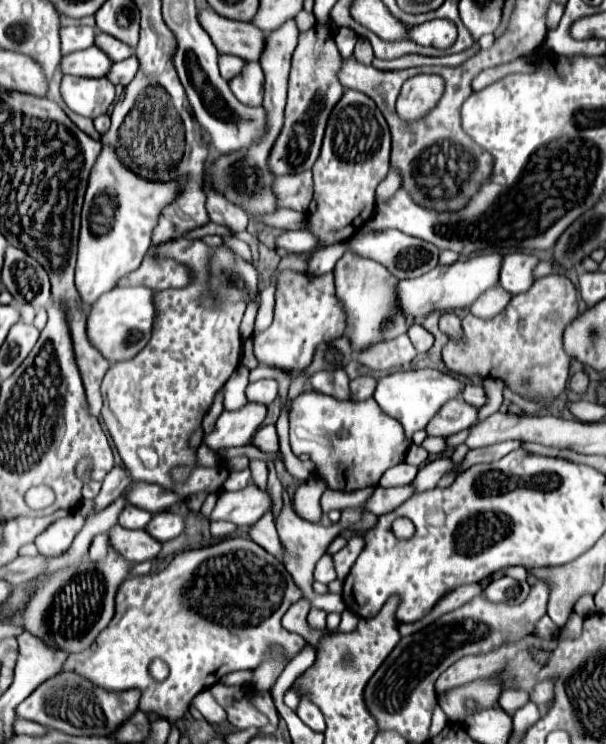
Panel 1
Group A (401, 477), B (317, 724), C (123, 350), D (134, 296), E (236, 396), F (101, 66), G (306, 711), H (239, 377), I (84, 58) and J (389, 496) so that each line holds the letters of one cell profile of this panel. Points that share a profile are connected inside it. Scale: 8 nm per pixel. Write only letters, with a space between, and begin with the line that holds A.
A
B G
C D
E H
F I
J

